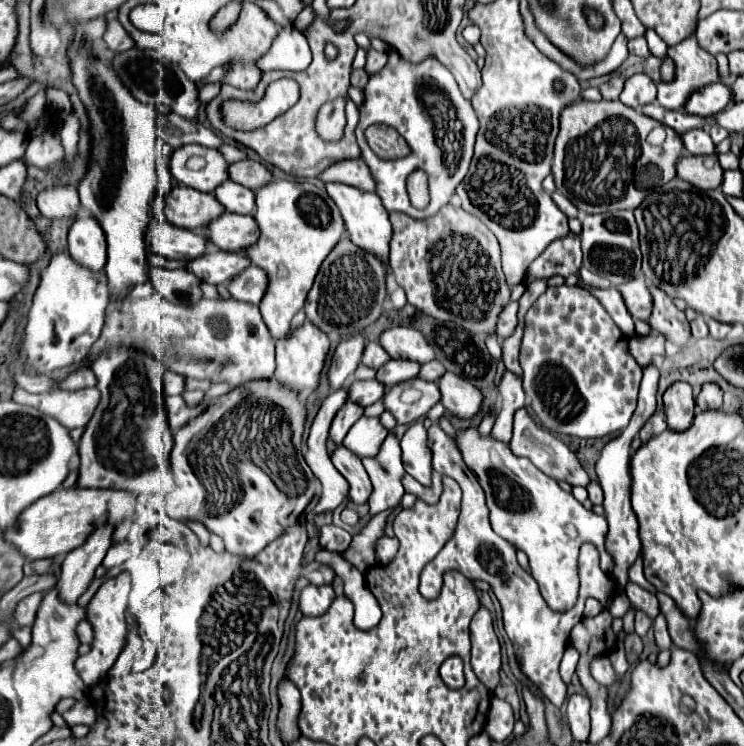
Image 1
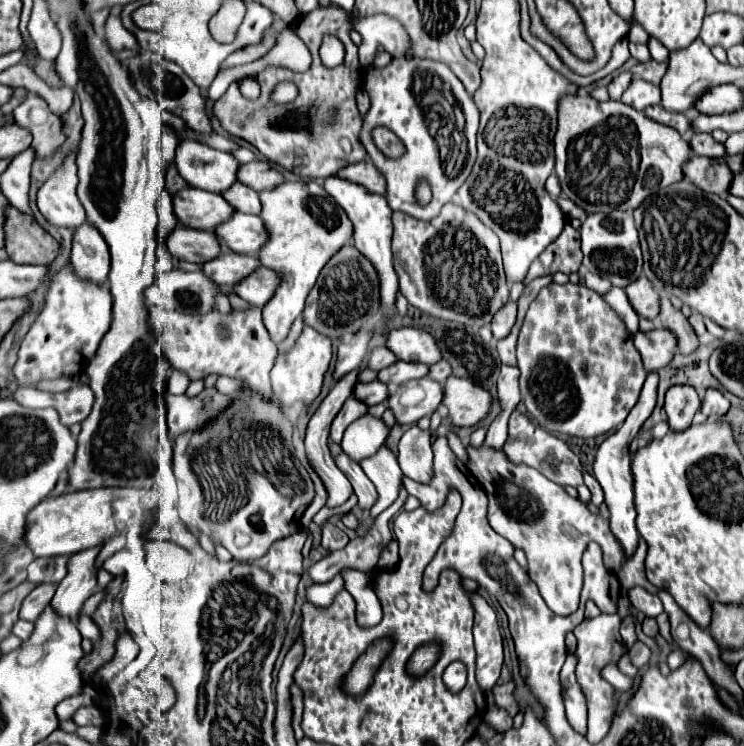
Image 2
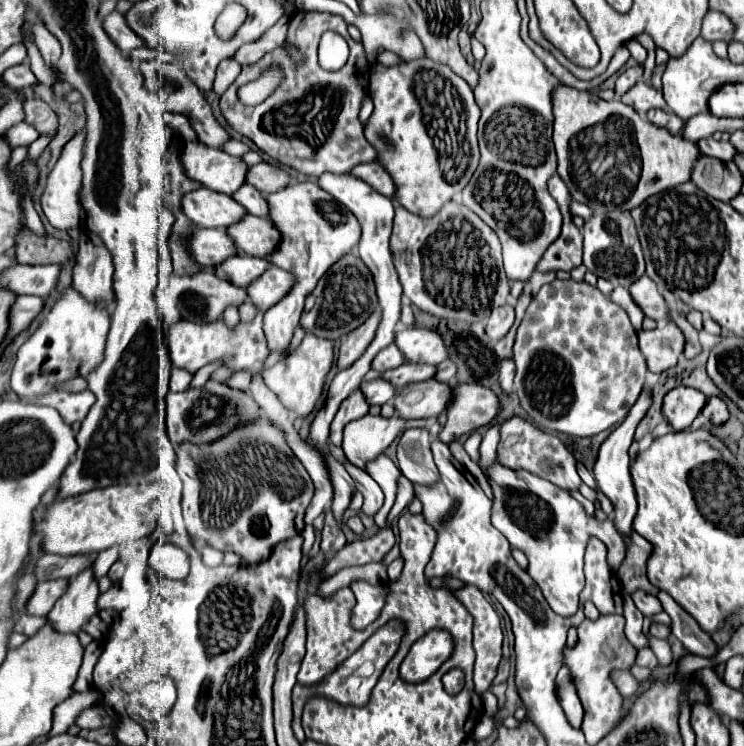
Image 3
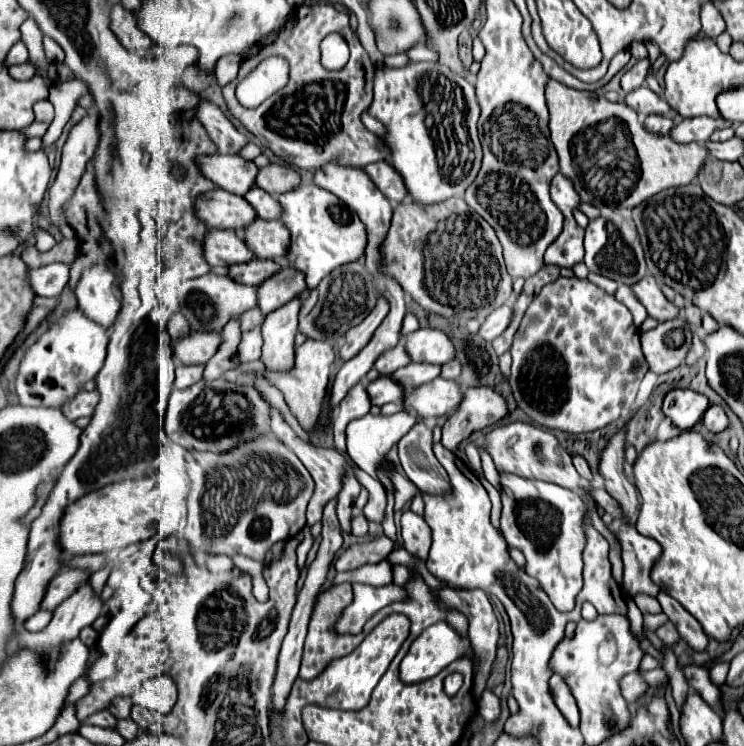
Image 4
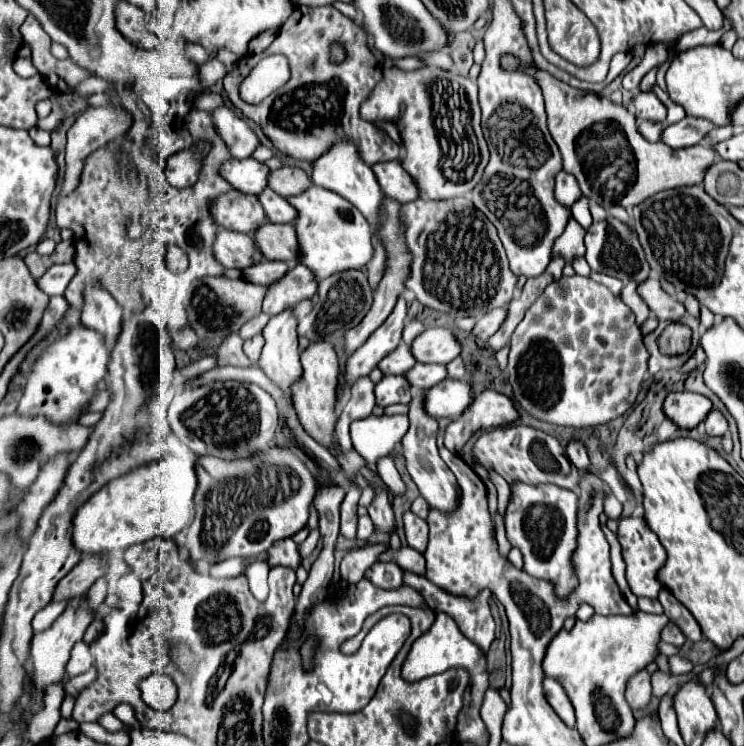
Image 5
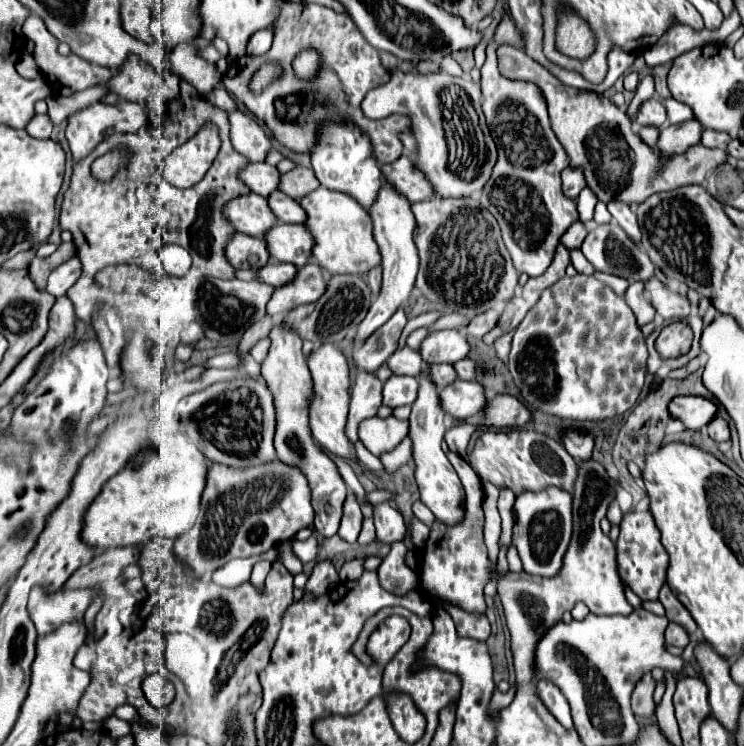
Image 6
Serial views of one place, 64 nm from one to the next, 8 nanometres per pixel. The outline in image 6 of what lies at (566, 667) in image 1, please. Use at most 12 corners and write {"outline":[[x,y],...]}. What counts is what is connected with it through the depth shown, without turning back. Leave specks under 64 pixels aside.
{"outline":[[548,680],[536,684],[538,696],[550,714],[572,728],[570,706]]}

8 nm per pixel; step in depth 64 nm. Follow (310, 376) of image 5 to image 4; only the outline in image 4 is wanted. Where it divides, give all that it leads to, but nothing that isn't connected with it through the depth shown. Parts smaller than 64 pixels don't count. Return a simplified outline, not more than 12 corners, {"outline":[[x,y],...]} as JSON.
{"outline":[[306,340],[290,372],[264,372],[306,432],[322,420],[334,350]]}

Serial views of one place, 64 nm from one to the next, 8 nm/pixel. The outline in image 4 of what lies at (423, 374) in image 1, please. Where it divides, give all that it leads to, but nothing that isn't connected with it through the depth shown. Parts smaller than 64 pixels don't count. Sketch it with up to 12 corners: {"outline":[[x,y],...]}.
{"outline":[[452,360],[442,366],[440,376],[456,380],[462,372],[460,362]]}

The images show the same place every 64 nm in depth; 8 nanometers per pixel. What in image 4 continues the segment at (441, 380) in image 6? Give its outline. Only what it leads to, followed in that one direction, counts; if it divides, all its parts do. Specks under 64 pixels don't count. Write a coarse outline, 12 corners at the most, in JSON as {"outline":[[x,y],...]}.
{"outline":[[416,364],[396,370],[392,378],[410,392],[438,378],[436,364]]}

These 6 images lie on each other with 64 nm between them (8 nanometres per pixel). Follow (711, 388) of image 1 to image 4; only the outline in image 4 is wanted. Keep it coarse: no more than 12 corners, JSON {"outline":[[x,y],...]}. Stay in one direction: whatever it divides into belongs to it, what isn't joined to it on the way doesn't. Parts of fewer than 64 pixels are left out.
{"outline":[[722,406],[706,410],[702,422],[710,432],[722,432],[728,426]]}

